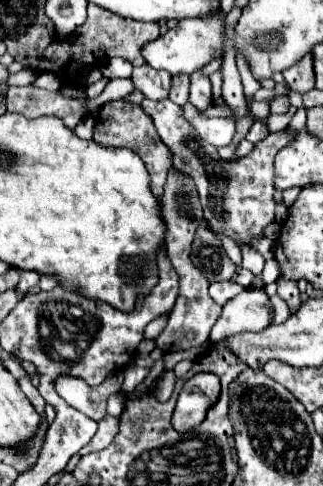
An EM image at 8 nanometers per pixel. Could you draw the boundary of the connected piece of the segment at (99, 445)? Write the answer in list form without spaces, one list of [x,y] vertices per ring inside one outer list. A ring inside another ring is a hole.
[[[111,415],[103,417],[103,419],[99,421],[99,431],[97,431],[95,437],[91,439],[91,443],[85,445],[85,447],[79,451],[79,455],[87,455],[87,453],[93,453],[93,451],[105,449],[105,447],[115,439],[117,431],[119,431],[119,419],[117,419],[117,417],[111,417]]]

